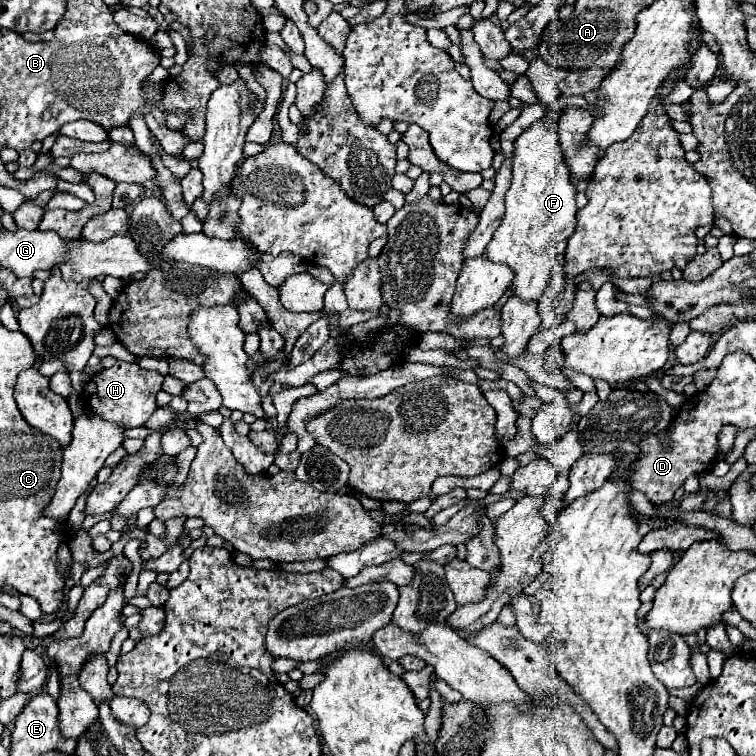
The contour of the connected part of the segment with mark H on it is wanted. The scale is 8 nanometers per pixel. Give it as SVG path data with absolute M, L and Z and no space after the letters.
M116 362L92 378L92 388L86 390L88 408L108 422L124 424L126 428L144 426L152 412L158 408L156 394L162 388L162 374L142 370L134 362Z

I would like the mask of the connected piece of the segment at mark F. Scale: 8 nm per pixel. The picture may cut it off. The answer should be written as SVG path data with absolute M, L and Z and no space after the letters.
M544 120L532 124L514 142L512 152L512 184L506 192L506 212L488 242L484 256L490 262L500 262L512 268L514 278L508 292L524 302L540 302L550 272L556 266L556 242L566 240L576 226L574 186L570 182L570 170L560 150L556 126L548 128Z

